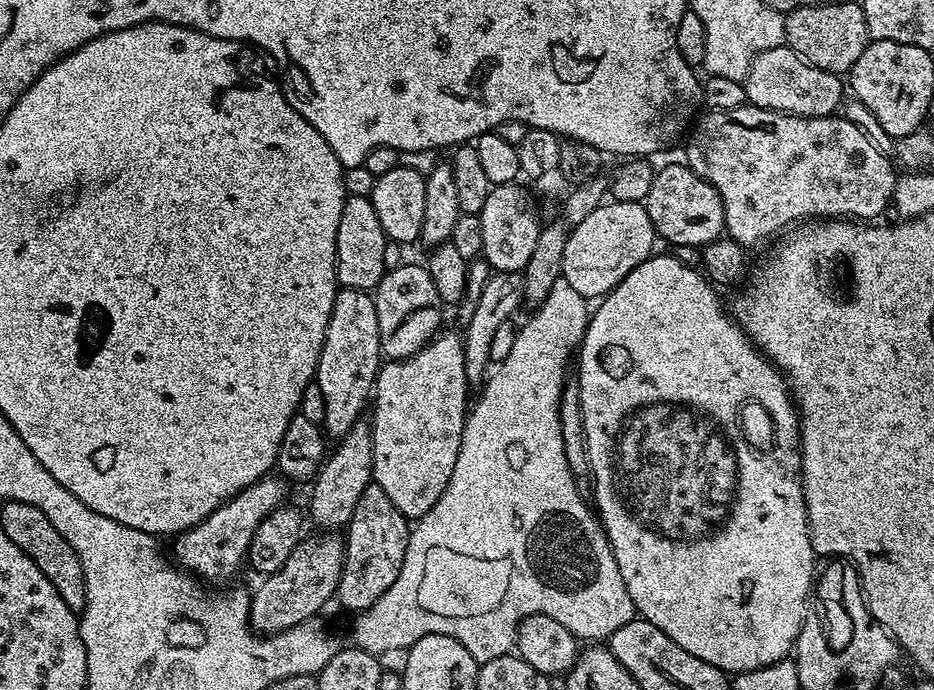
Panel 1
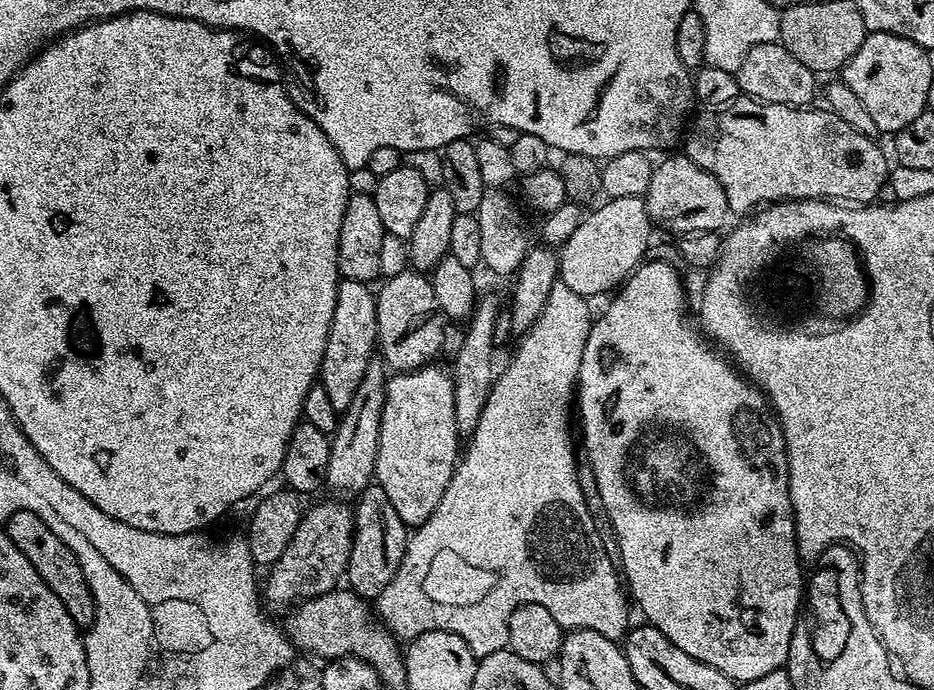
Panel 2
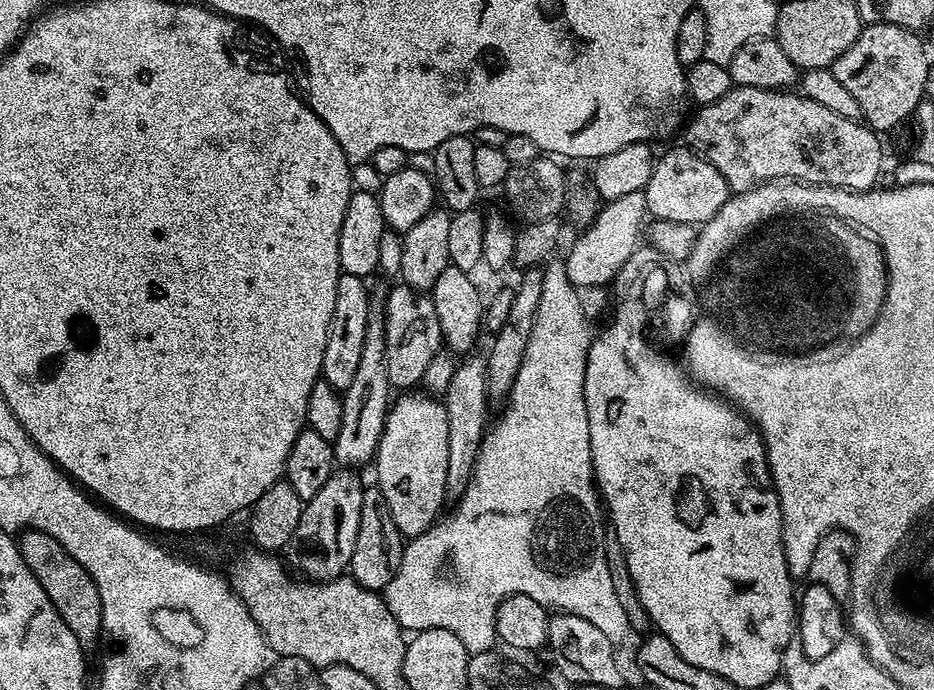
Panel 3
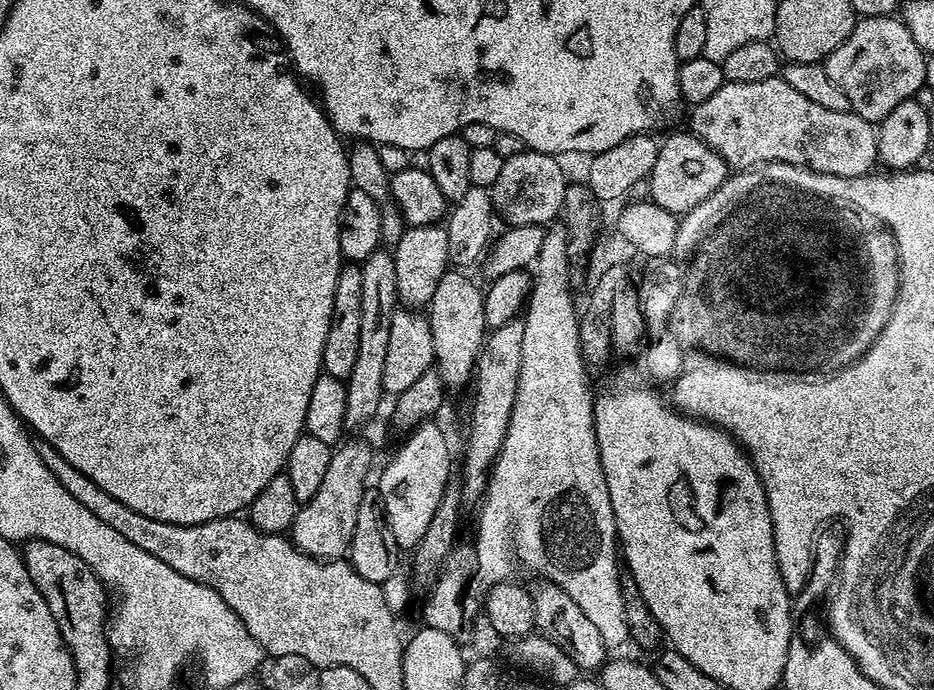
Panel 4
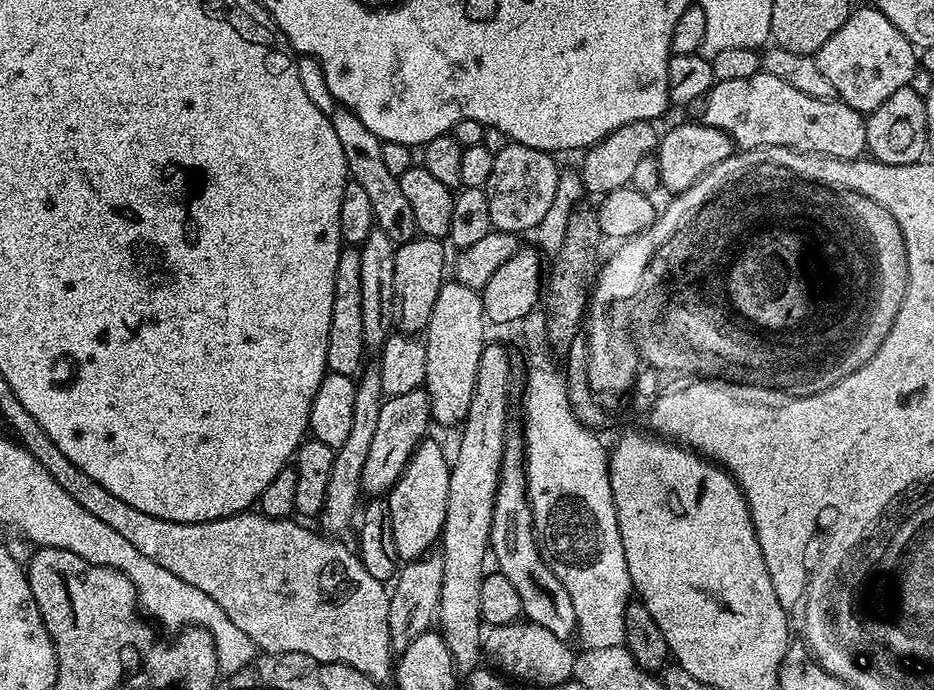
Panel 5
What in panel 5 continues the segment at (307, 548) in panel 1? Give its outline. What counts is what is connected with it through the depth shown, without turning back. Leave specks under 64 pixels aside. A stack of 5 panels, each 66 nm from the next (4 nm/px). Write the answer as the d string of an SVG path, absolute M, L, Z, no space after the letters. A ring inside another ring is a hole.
M365 367L359 373L356 380L354 423L350 426L350 434L346 437L346 442L342 442L342 446L335 449L334 467L330 470L330 482L326 485L326 500L318 517L318 523L321 524L319 527L328 534L340 534L336 532L342 531L351 520L353 523L358 512L358 505L361 503L362 466L366 463L370 442L374 439L374 429L378 426L380 406L385 399L379 367L367 368ZM356 503L358 503L357 508Z

